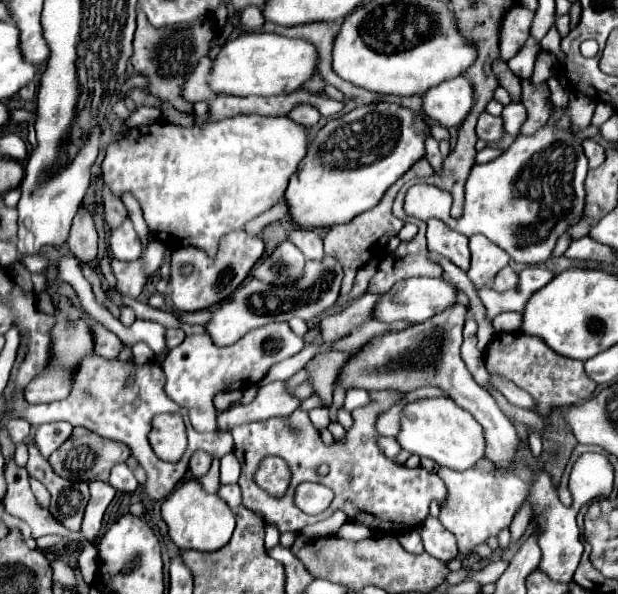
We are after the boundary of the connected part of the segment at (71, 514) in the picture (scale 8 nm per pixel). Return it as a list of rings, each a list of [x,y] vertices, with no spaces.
[[[29,443],[27,471],[31,477],[39,479],[51,493],[49,511],[55,515],[55,519],[65,523],[65,527],[69,527],[71,531],[81,529],[83,511],[89,501],[87,483],[77,483],[77,481],[59,477],[49,465],[49,461],[37,451],[35,443]]]

